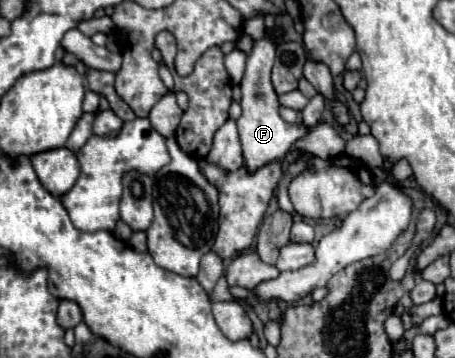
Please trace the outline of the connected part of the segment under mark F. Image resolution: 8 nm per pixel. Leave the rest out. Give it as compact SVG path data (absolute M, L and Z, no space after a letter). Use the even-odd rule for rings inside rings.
M275 25L273 29L265 31L263 39L255 41L253 51L247 57L245 73L243 73L243 79L241 79L243 115L237 119L237 129L239 129L239 137L241 137L241 145L243 145L243 167L249 173L259 171L261 167L265 167L273 161L285 159L291 145L297 139L301 139L303 135L307 135L305 125L291 125L291 123L281 119L277 93L271 85L271 67L273 67L273 59L275 59L275 47L277 47L277 41L281 37L283 37L283 29Z

